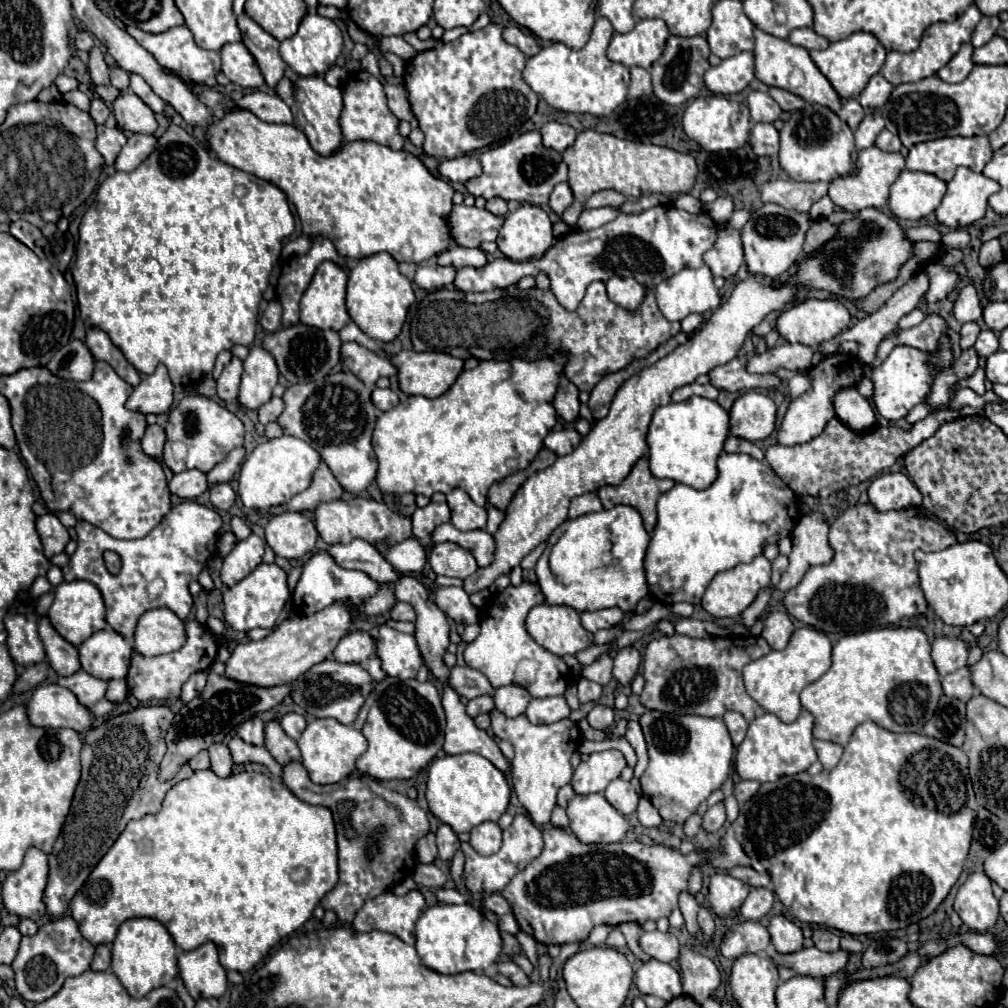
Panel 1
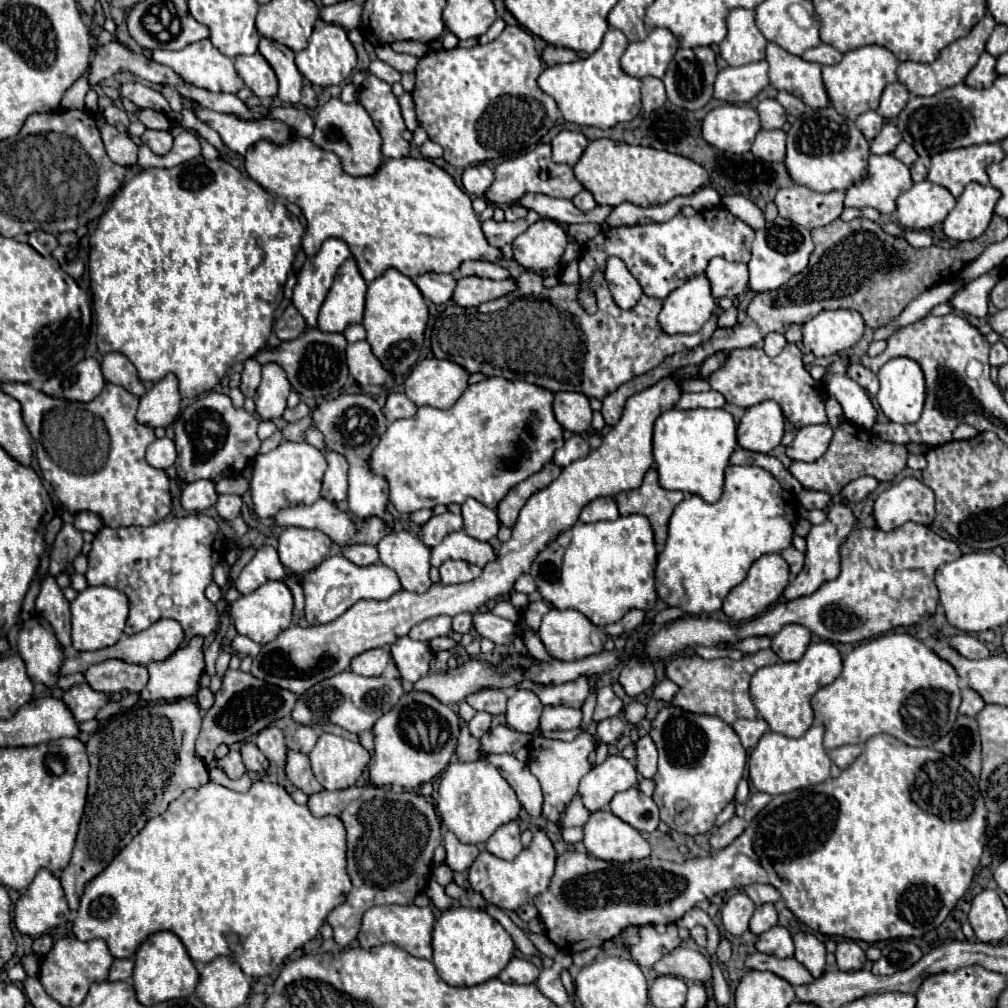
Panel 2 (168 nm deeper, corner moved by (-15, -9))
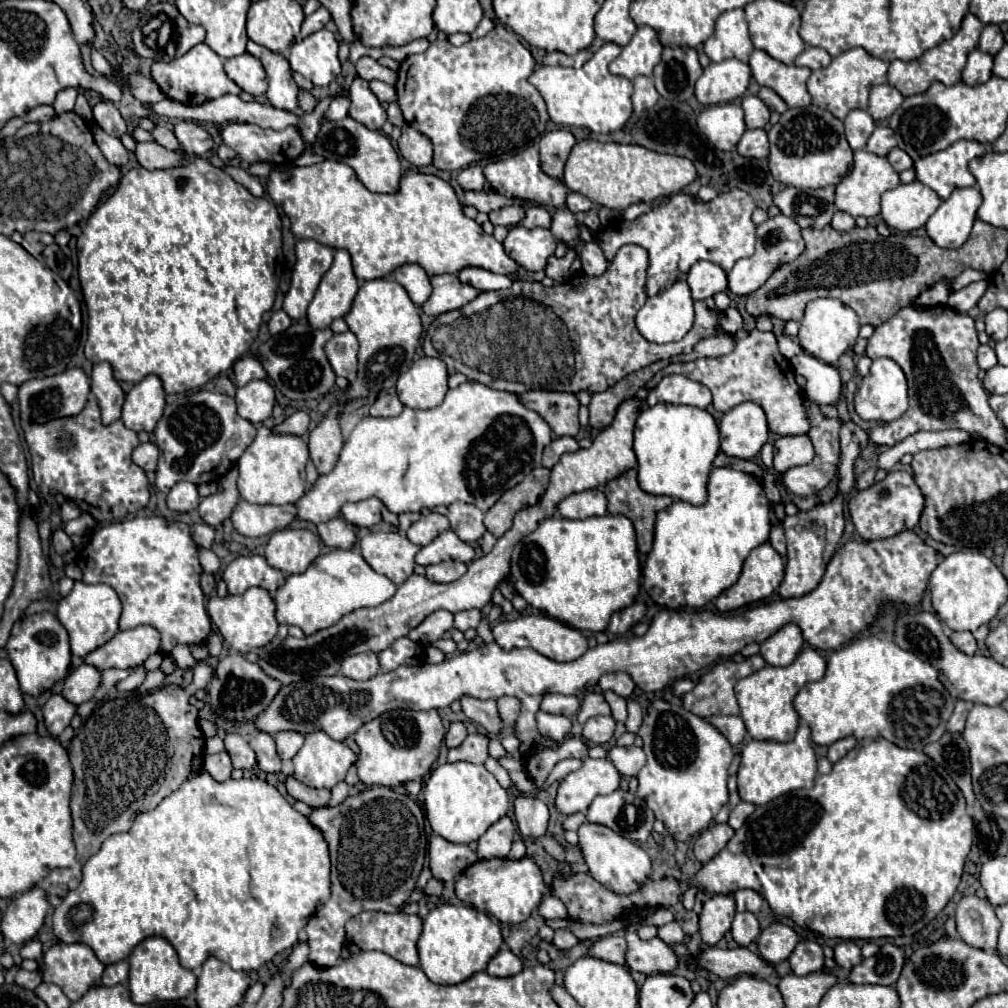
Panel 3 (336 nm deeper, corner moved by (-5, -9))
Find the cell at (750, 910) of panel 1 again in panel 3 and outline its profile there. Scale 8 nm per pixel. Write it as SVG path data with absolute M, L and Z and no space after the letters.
M739 912L739 914L735 914L733 926L731 926L731 934L733 934L733 940L739 946L749 946L751 942L755 942L759 932L761 932L759 920L757 920L757 916L753 912Z

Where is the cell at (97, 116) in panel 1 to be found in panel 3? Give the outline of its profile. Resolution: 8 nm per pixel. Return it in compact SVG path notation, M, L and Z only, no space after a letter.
M101 100L99 104L93 106L93 118L95 122L111 136L121 138L127 132L127 124L123 120L123 116L119 114L119 110L115 108L113 102L105 102Z

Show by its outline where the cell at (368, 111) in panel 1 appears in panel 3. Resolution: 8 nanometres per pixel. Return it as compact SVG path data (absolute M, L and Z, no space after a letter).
M357 76L349 88L349 98L351 98L349 116L365 124L369 130L379 132L381 126L387 122L387 112L373 94L373 90L369 88L369 82Z

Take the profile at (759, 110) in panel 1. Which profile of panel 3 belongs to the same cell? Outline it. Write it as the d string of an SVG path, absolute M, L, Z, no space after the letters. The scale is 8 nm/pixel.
M745 96L741 108L745 110L747 128L763 128L771 118L769 108L763 104L763 100L759 96Z

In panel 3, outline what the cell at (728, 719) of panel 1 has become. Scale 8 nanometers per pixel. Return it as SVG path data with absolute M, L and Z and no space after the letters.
M711 716L709 722L729 740L731 746L739 746L743 740L745 740L745 734L747 734L747 726L743 722L741 716Z

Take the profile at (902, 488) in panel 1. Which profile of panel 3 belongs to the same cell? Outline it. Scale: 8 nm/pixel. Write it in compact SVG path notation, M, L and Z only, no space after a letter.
M905 470L889 472L881 482L875 482L873 486L859 492L849 502L849 512L851 512L853 524L863 540L889 538L893 534L899 534L901 530L917 526L921 510L923 510L923 494L917 488L913 476Z

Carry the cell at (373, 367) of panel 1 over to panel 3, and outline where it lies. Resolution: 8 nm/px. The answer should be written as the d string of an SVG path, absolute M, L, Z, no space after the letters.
M353 332L335 334L327 346L327 358L335 370L337 376L347 378L349 382L355 382L357 378L357 338Z

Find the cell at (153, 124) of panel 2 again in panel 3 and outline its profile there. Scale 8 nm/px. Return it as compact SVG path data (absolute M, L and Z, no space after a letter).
M155 126L155 128L151 130L151 136L153 136L161 146L165 146L167 150L177 150L177 138L175 138L175 134L173 134L171 130L167 130L167 128L163 128L163 126Z

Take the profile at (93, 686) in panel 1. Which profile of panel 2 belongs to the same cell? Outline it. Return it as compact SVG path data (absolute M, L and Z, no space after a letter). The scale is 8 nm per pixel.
M77 684L69 688L61 700L71 710L77 722L85 722L85 720L95 718L99 708L103 708L109 702L109 696L95 692L89 684Z

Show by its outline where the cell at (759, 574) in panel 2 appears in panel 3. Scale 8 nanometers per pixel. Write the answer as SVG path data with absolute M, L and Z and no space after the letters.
M769 542L757 546L747 556L739 580L717 596L717 610L731 612L769 598L779 588L783 570L783 558L773 550L773 546L769 546Z

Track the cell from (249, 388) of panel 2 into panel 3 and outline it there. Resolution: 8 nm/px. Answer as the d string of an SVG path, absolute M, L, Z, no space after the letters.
M243 356L243 358L239 358L235 362L235 366L233 366L233 372L235 372L237 386L245 386L247 382L251 382L255 378L265 378L267 376L255 356Z

